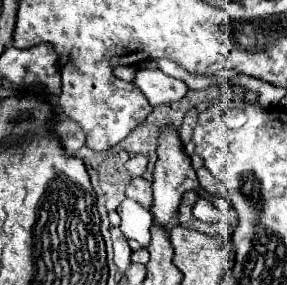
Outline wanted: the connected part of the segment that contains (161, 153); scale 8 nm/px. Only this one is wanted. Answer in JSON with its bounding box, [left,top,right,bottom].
[152,128,200,228]

